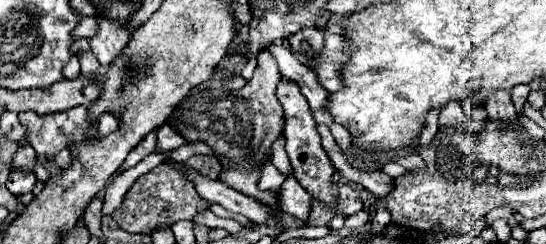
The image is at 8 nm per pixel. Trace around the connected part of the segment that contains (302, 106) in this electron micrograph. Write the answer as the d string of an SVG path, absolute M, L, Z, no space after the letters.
M284 77L284 85L278 85L276 95L284 107L284 117L286 117L286 125L284 125L284 137L286 137L286 153L290 157L290 165L294 169L294 177L298 179L298 183L310 193L312 199L318 199L320 203L324 203L326 207L336 207L338 203L338 187L334 183L334 165L328 159L328 155L322 149L320 143L320 135L316 131L316 121L310 113L308 101L304 101L300 87L294 81L288 81Z

